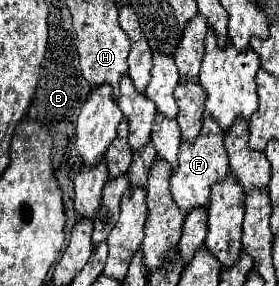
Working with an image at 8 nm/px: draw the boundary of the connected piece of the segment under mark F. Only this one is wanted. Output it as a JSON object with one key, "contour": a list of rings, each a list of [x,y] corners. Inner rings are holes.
{"contour":[[[204,120],[200,138],[194,144],[180,146],[178,152],[178,170],[170,178],[172,198],[182,214],[190,214],[194,208],[206,208],[210,202],[210,192],[214,182],[222,182],[228,176],[228,154],[224,150],[224,132],[216,122]]]}

